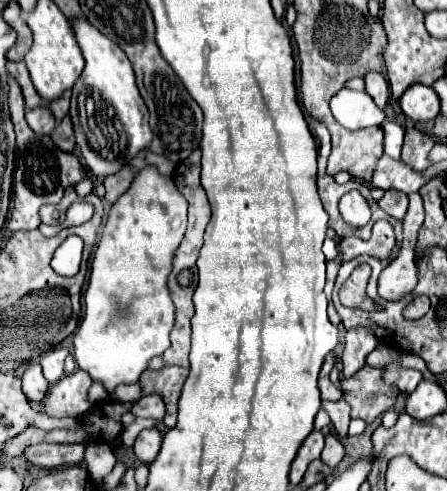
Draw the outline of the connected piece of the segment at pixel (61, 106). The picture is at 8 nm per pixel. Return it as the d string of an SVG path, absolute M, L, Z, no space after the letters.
M65 90L57 100L49 102L49 110L53 112L53 116L57 118L57 122L61 122L61 118L69 112L69 98L71 98L71 90Z

